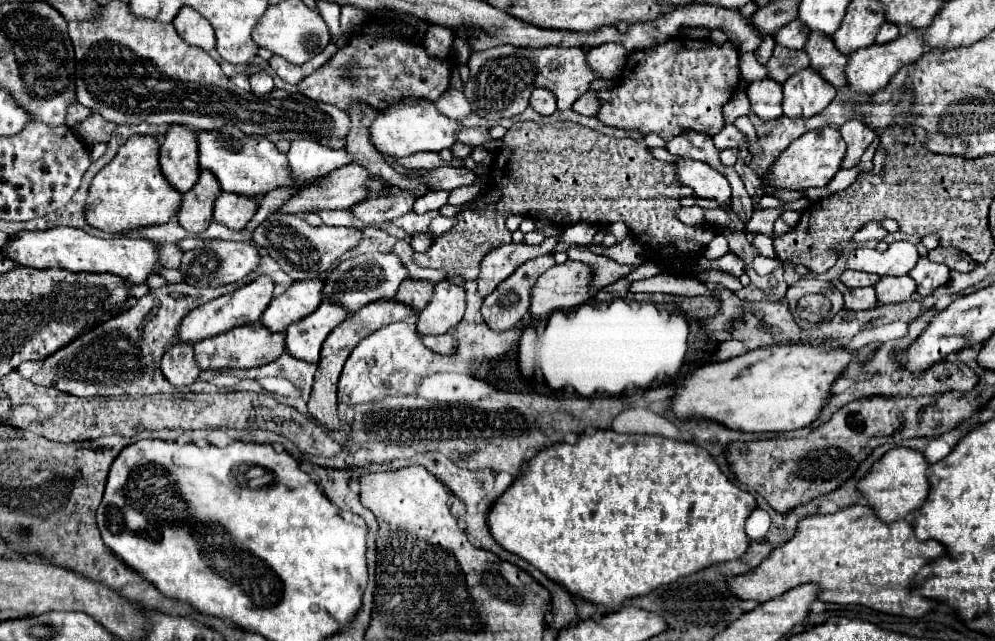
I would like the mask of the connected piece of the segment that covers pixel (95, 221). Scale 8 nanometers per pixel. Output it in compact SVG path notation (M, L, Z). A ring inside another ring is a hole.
M130 136L116 158L94 176L86 200L86 220L98 230L122 234L168 222L180 210L180 204L182 194L170 188L170 184L162 180L162 172L158 172L158 138Z

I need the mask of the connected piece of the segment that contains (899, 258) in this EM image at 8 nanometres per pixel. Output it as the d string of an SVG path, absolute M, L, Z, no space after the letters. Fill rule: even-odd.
M892 242L888 250L878 252L874 248L856 248L846 262L848 270L872 272L878 276L904 276L918 260L918 250L910 242Z

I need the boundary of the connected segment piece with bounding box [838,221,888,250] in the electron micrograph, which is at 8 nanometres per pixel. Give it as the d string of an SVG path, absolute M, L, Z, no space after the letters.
M880 221L870 222L870 224L866 224L866 226L864 226L860 232L856 232L852 240L848 240L848 242L842 242L842 244L838 246L838 250L844 250L844 248L846 248L850 242L864 242L864 240L884 240L887 235L888 231L882 228Z

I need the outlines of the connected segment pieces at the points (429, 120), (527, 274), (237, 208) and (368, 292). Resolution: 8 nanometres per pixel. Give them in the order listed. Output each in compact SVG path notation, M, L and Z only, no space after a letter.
M400 100L398 104L378 112L370 126L370 142L380 154L404 158L416 152L440 152L442 148L452 148L456 142L454 134L460 128L460 122L442 116L430 100Z
M538 256L522 264L490 296L484 298L484 322L496 332L514 328L530 308L530 288L534 288L534 280L554 264L554 256Z
M222 192L216 198L214 220L232 230L242 230L254 218L256 210L258 210L258 204L254 204L254 200L250 200L250 196Z
M380 252L364 254L340 262L332 272L326 274L322 296L326 300L338 300L348 312L356 312L370 302L382 298L394 298L398 286L406 278L408 278L408 268L402 264L402 260L396 254L380 254Z

